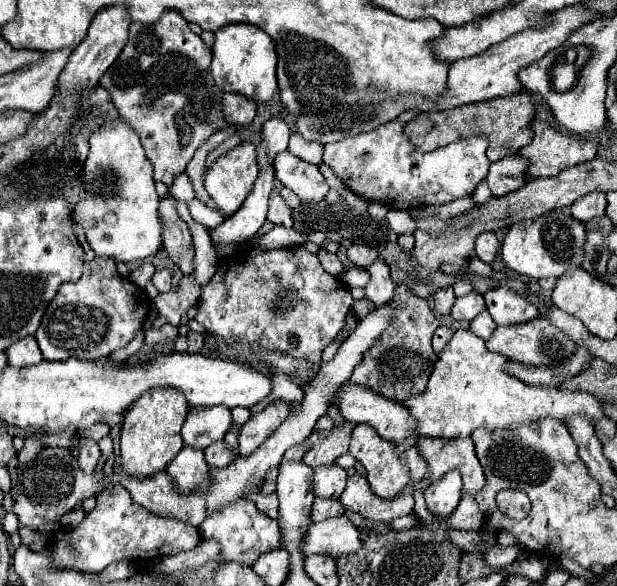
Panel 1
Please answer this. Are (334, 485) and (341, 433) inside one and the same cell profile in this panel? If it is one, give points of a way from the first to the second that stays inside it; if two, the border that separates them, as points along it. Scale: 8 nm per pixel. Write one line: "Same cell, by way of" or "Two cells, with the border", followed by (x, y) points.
Two cells, with the border (313, 467), (318, 467), (321, 465), (329, 466), (330, 464), (336, 463)

